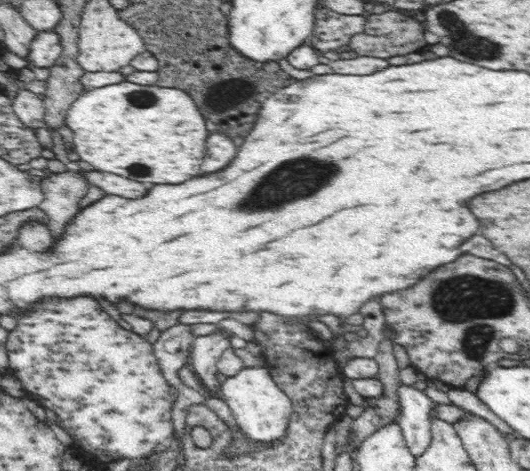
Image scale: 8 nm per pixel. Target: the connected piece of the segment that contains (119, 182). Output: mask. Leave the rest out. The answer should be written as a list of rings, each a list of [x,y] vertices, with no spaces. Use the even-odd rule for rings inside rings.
[[[87,166],[82,167],[83,176],[89,184],[93,184],[99,189],[103,189],[105,193],[109,195],[121,195],[121,197],[141,197],[145,195],[147,189],[151,189],[153,185],[147,185],[147,183],[135,183],[135,181],[129,181],[125,177],[117,177],[117,175],[109,175],[109,173],[99,173],[90,169]]]

